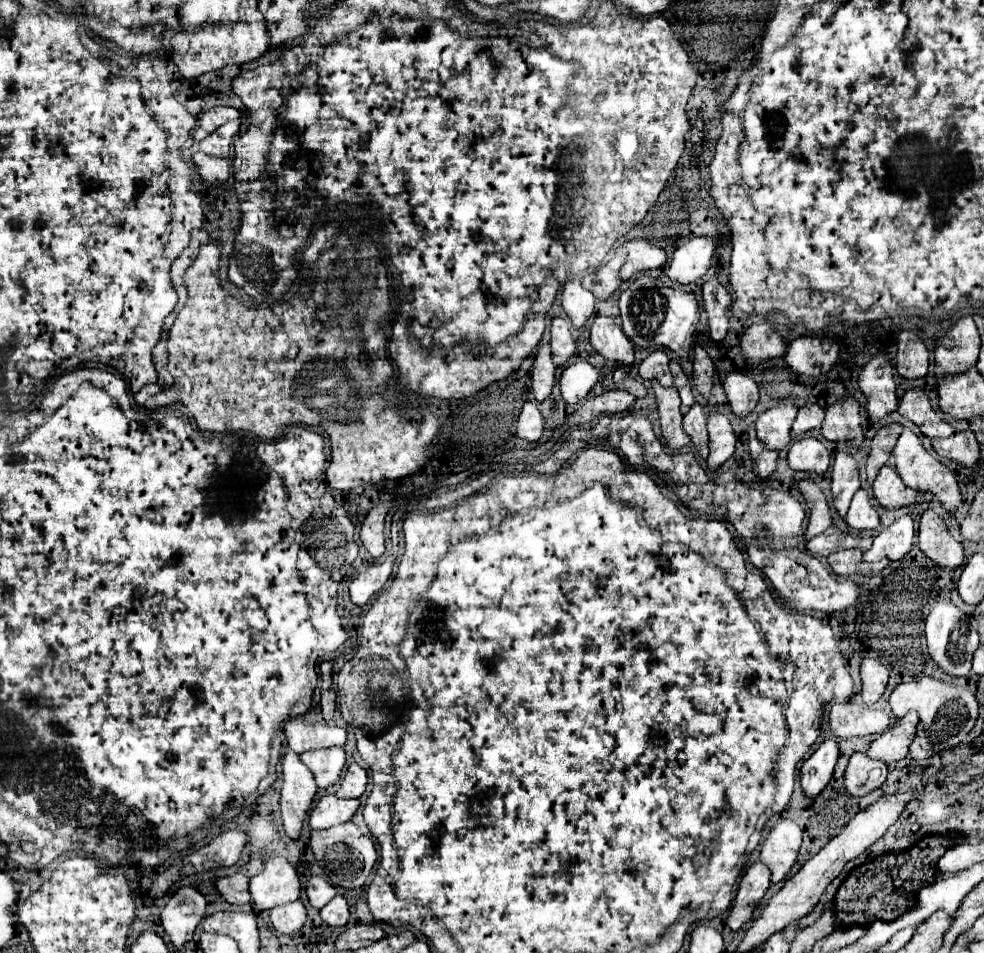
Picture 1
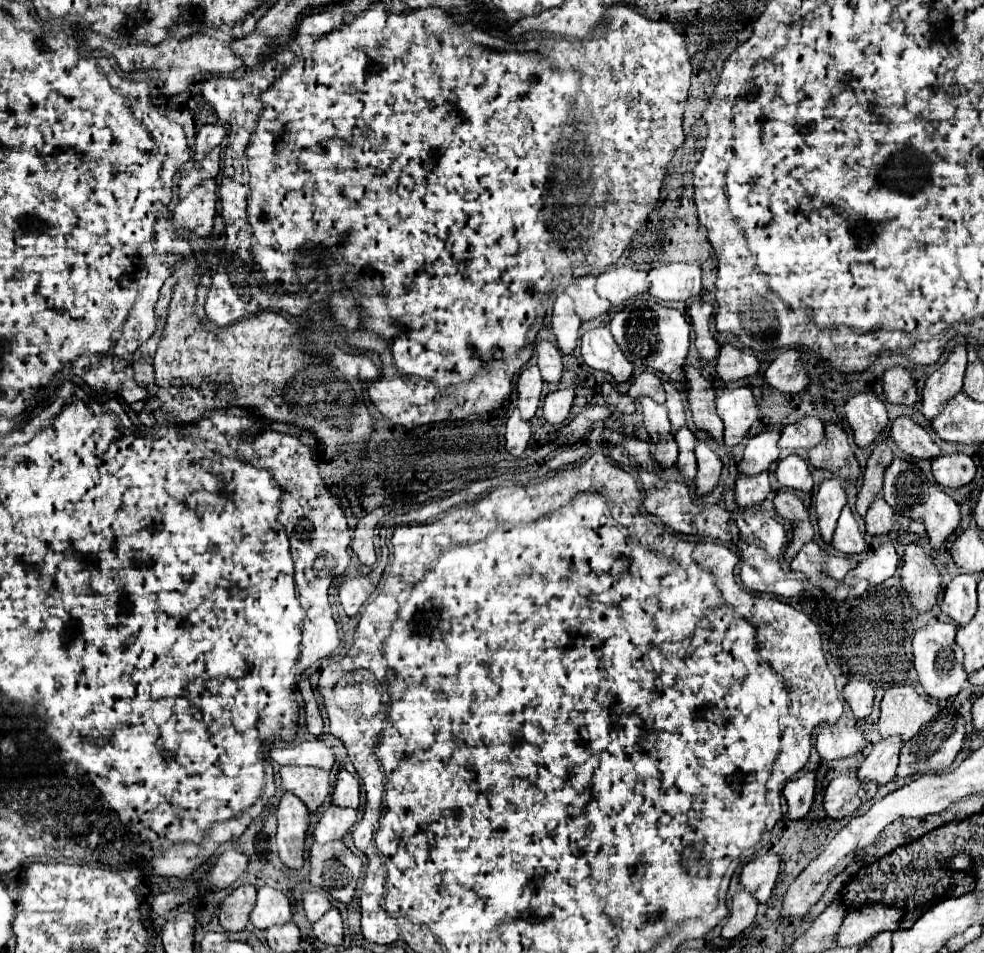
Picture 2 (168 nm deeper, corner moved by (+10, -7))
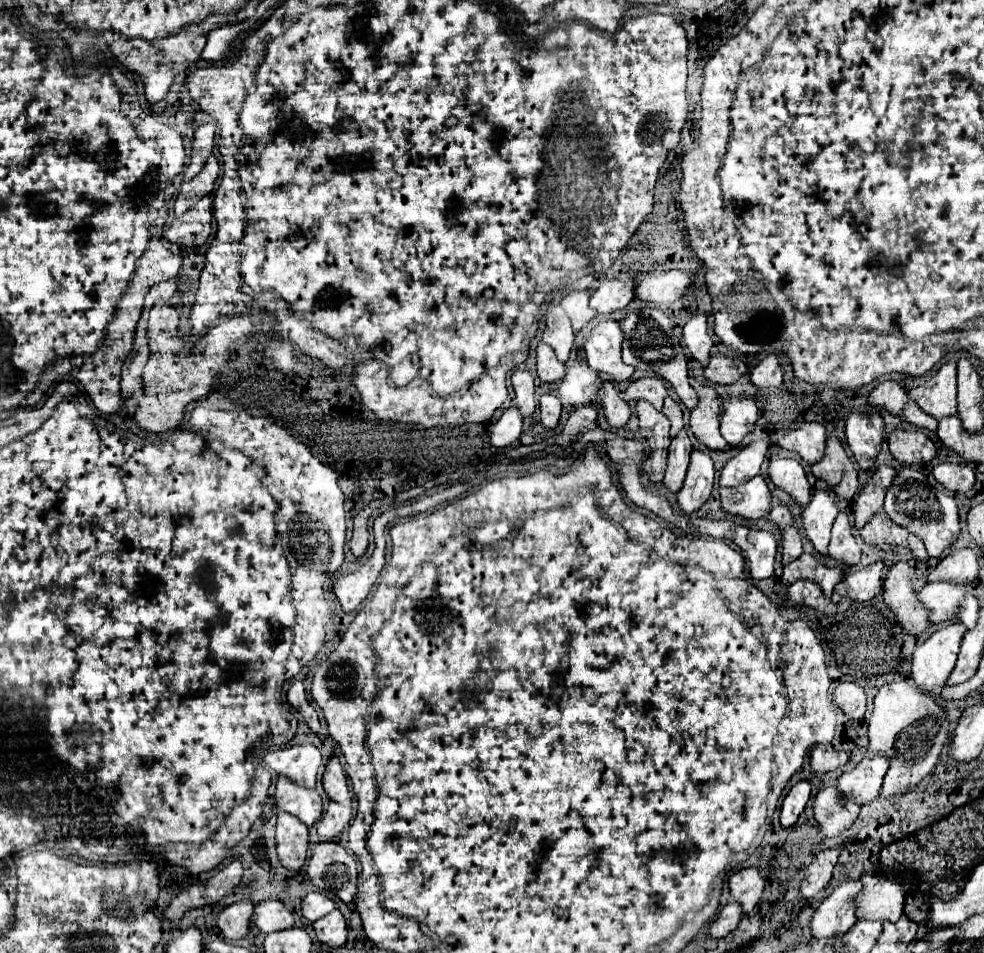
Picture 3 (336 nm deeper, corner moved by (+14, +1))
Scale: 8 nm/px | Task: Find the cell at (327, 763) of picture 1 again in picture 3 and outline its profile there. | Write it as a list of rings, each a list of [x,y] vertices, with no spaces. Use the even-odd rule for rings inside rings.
[[[279,775],[277,779],[275,801],[281,811],[293,813],[303,823],[307,823],[307,827],[315,825],[323,813],[323,801],[317,789],[307,789],[303,785],[297,785],[285,775]]]

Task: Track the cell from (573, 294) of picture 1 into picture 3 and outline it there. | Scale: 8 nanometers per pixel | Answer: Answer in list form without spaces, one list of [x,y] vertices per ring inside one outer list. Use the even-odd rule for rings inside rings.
[[[555,303],[555,305],[547,311],[547,327],[545,327],[545,331],[543,331],[543,341],[549,343],[549,345],[555,349],[557,357],[565,363],[567,357],[569,357],[573,339],[575,339],[575,333],[573,333],[571,321],[569,321],[569,317],[565,315],[565,311],[561,309],[561,305]]]

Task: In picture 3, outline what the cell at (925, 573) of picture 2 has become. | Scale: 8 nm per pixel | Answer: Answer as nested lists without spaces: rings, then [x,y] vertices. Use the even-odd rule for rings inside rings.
[[[901,557],[891,571],[887,573],[883,597],[891,611],[897,615],[899,623],[911,633],[919,635],[929,623],[929,611],[917,599],[917,591],[913,589],[913,569],[905,557]]]

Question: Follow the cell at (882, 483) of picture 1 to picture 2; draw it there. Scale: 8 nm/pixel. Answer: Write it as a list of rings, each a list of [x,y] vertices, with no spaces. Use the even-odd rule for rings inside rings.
[[[881,497],[875,499],[875,503],[869,507],[869,511],[865,515],[867,535],[891,533],[893,527],[895,527],[895,523],[897,523],[897,515],[893,513],[893,509]]]

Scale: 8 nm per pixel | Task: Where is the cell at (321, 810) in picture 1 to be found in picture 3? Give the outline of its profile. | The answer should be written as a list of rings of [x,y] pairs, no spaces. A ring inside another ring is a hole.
[[[329,801],[323,819],[317,823],[317,835],[321,839],[333,839],[349,825],[349,821],[351,821],[351,807]]]

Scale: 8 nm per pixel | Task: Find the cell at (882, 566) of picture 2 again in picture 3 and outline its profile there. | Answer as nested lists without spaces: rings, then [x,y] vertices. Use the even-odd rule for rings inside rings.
[[[883,559],[871,565],[853,565],[849,573],[845,575],[847,587],[849,587],[847,595],[857,601],[865,601],[865,599],[879,595],[883,587],[883,577],[881,577],[883,565],[885,565]]]

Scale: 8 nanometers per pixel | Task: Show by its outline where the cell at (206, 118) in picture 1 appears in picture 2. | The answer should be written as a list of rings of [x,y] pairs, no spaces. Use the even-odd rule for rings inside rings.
[[[205,125],[205,127],[201,127],[201,131],[199,131],[197,139],[195,139],[195,155],[193,155],[193,161],[195,161],[197,169],[201,167],[201,161],[205,159],[205,155],[213,147],[221,145],[223,137],[225,137],[225,127],[221,127],[221,125]]]

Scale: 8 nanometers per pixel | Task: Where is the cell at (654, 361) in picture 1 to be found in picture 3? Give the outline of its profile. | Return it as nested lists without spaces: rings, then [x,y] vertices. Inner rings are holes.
[[[641,377],[641,379],[637,379],[637,381],[631,381],[625,393],[627,393],[627,397],[633,399],[633,401],[645,399],[645,401],[649,401],[655,409],[661,409],[661,407],[663,407],[663,399],[665,399],[665,395],[667,395],[667,389],[665,389],[663,379],[657,379],[657,377]]]

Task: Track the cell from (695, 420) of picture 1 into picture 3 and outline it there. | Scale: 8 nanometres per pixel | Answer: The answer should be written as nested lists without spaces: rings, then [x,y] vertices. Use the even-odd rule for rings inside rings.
[[[681,429],[677,433],[677,437],[671,439],[671,447],[669,447],[669,463],[667,463],[667,471],[665,471],[665,487],[671,491],[679,491],[679,487],[683,485],[687,467],[689,467],[689,453],[691,453],[691,441],[685,429]]]

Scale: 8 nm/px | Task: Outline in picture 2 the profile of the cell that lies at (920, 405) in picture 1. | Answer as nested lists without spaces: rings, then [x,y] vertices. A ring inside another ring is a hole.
[[[909,417],[895,419],[889,433],[895,445],[913,459],[935,459],[941,453],[941,449],[931,441],[929,433],[913,423]]]

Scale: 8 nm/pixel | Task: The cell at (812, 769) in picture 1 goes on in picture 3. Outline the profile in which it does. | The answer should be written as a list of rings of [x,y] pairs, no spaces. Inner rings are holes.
[[[799,779],[789,789],[789,793],[781,805],[781,827],[791,827],[797,821],[799,813],[805,809],[805,805],[809,801],[809,795],[811,795],[811,785],[807,779]]]

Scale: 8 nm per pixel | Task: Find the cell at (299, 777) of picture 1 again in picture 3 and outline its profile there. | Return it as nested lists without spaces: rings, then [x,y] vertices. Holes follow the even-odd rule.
[[[279,811],[277,813],[277,855],[285,869],[299,871],[305,863],[309,847],[307,825],[295,815]]]

